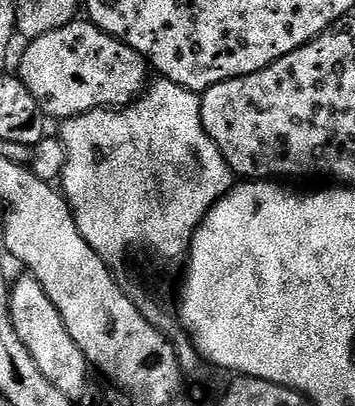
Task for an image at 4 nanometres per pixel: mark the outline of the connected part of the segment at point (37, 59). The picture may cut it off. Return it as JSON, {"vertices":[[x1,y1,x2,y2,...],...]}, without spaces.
{"vertices":[[76,21,61,29,53,29,53,33,45,33,45,37,32,39,26,46,19,59,17,74,25,89,33,93,33,101,41,105,41,109,51,121,71,119,74,115,84,115,87,111,128,107,143,94,149,83,147,60,132,47,105,33,90,21]]}

